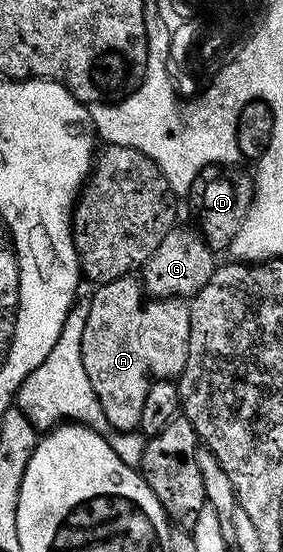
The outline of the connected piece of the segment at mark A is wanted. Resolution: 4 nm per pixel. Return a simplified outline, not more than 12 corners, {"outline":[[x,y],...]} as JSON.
{"outline":[[138,277],[94,287],[81,336],[115,432],[189,356],[191,308]]}

